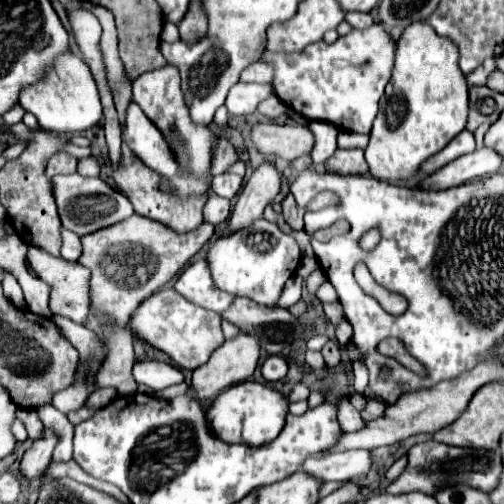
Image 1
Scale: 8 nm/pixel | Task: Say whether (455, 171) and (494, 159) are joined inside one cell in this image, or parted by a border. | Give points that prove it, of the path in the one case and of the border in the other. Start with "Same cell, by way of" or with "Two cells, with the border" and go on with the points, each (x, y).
Same cell, by way of (456, 172)

